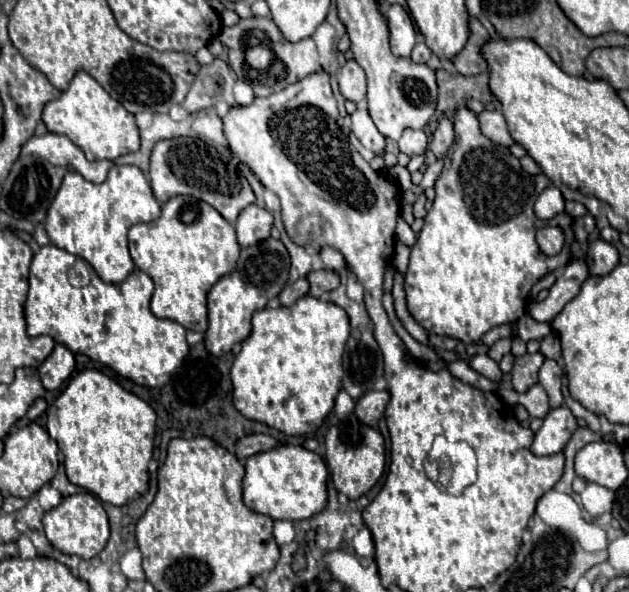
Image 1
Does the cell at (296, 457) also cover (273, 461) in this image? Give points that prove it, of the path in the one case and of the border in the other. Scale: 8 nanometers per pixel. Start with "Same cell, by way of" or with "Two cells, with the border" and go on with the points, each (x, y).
Same cell, by way of (284, 453)

